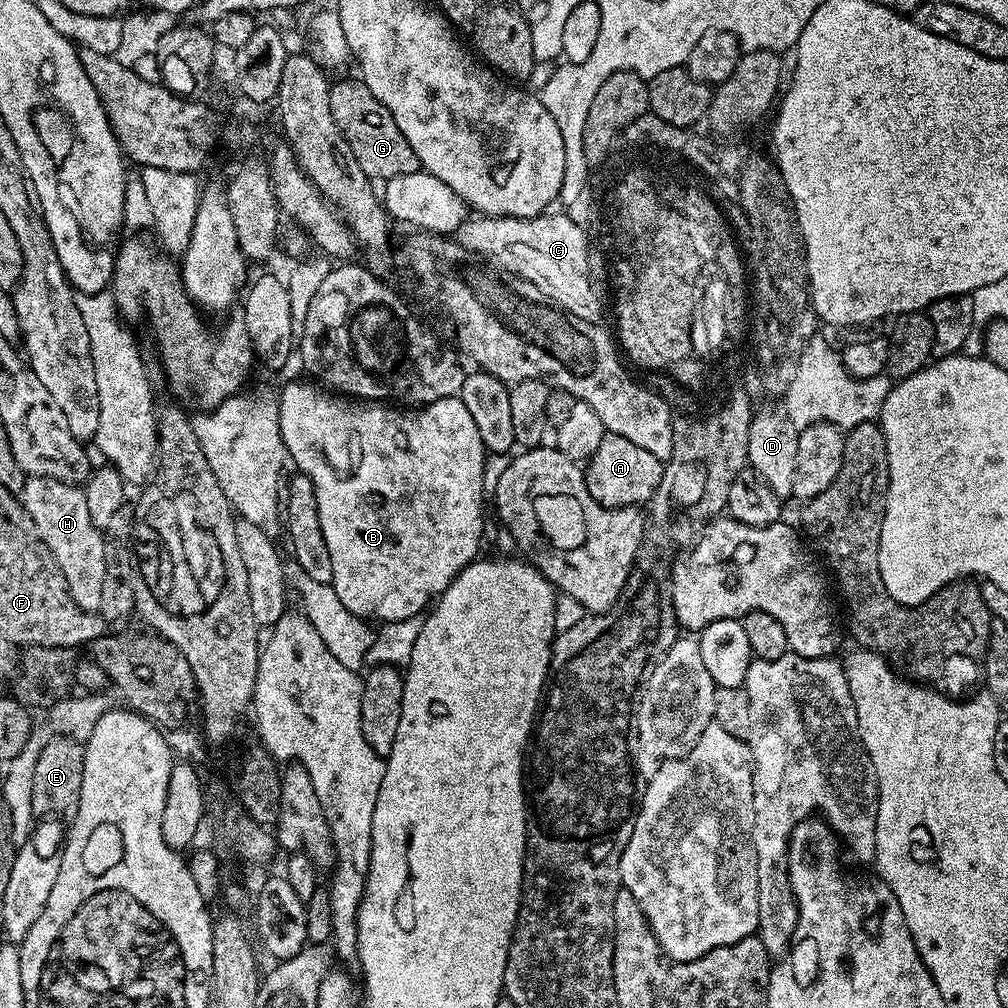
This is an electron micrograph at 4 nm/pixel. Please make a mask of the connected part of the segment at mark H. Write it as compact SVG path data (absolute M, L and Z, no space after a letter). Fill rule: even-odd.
M28 476L22 489L22 503L65 575L74 602L83 612L99 613L102 577L106 575L104 538L101 529L90 518L90 506L86 504L83 487L49 476Z

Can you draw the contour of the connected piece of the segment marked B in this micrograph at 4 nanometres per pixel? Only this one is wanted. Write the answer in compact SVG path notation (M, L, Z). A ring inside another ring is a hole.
M303 379L294 380L279 389L281 432L291 463L296 463L300 467L297 469L308 476L310 482L314 482L318 502L318 522L322 526L322 538L330 554L330 566L334 566L331 586L338 594L339 601L346 606L347 610L350 610L351 614L361 616L368 622L405 620L421 615L447 590L452 579L477 559L479 552L476 551L479 550L480 539L484 536L486 493L483 488L483 472L486 449L478 434L478 426L474 426L474 418L470 418L470 410L466 410L466 406L459 398L448 396L433 404L409 407L407 409L409 412L403 412L400 408L387 408L384 405L387 403L384 402L365 402L359 398L345 398L315 383L312 383L313 385L304 383Z

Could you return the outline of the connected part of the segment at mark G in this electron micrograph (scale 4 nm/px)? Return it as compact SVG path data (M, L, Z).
M355 79L335 81L332 84L330 114L334 114L334 122L338 130L342 130L342 138L350 142L350 150L354 150L358 166L362 166L364 173L374 182L385 182L398 175L421 171L418 154L414 154L410 142L406 142L406 134L398 130L390 110L386 110L386 106L374 98L363 79Z

